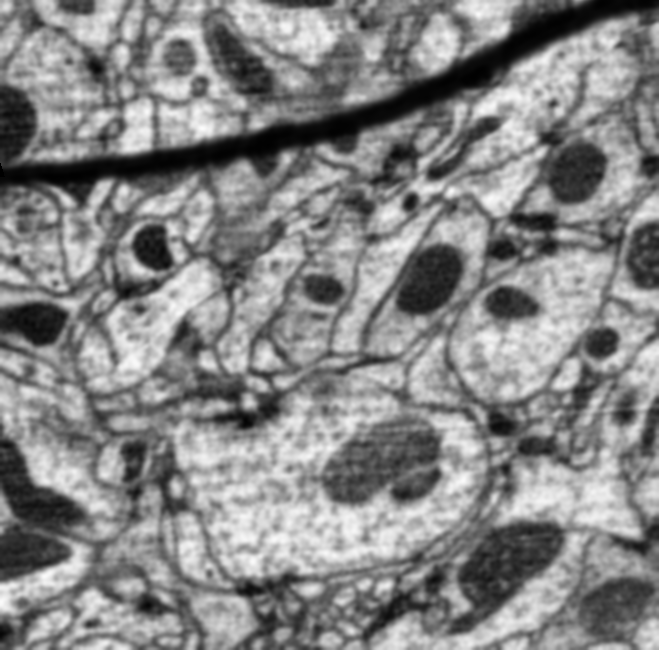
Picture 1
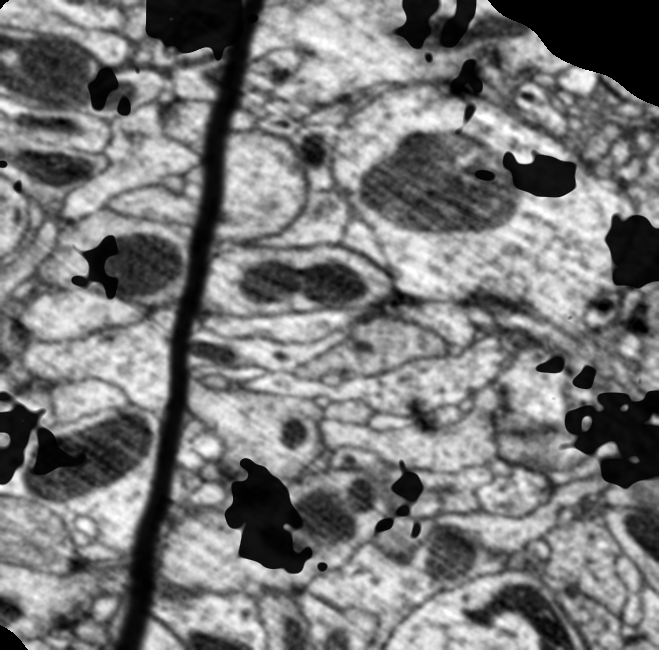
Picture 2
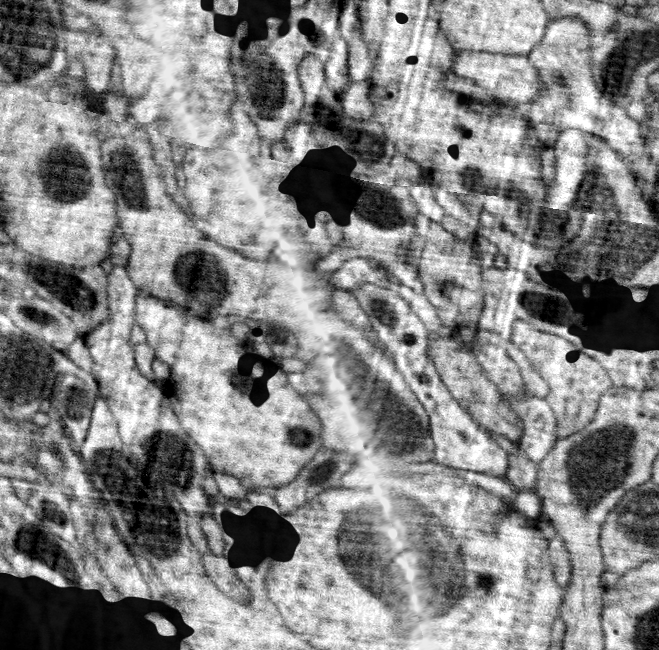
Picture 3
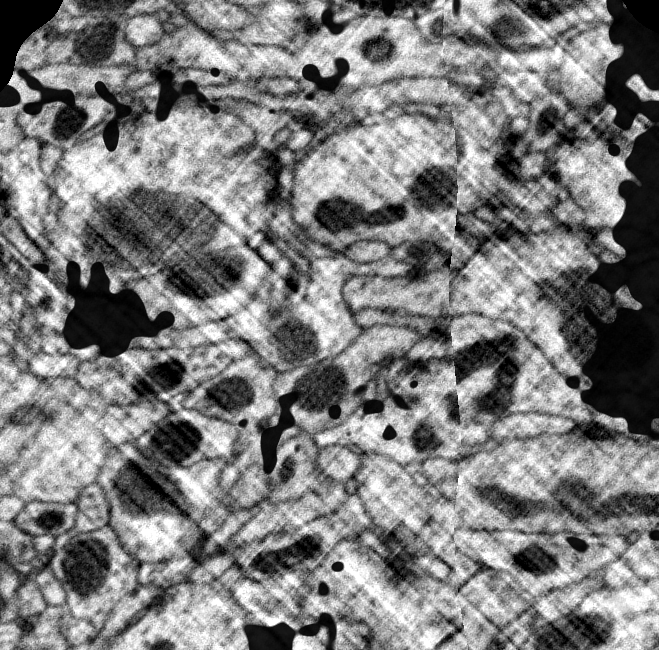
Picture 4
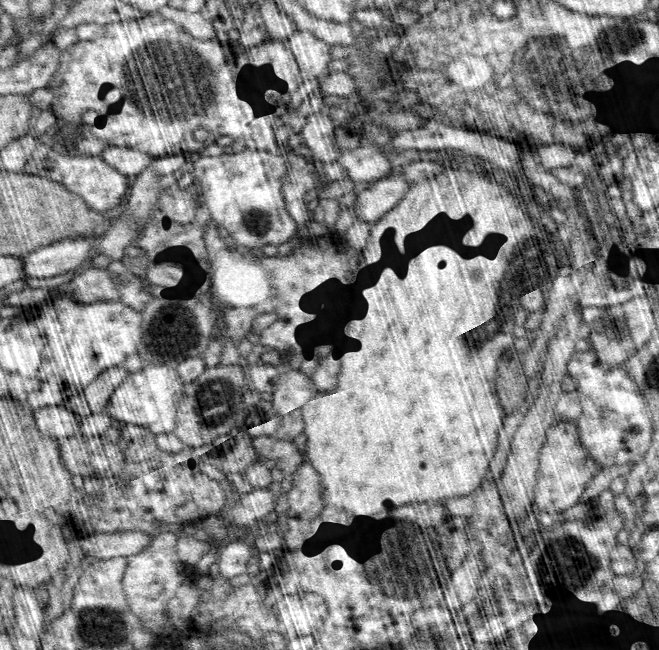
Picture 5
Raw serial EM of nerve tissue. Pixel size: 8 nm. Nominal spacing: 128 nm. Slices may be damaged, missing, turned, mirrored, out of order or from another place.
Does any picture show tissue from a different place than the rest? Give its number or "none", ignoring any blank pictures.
5

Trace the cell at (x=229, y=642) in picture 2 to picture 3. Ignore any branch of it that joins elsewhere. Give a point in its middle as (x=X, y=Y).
(x=571, y=100)

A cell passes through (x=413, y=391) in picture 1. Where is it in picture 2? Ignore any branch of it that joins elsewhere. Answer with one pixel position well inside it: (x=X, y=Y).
(x=327, y=214)

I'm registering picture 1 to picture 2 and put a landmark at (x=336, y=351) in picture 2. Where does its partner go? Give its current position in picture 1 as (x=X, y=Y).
(x=341, y=270)

